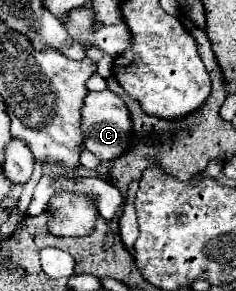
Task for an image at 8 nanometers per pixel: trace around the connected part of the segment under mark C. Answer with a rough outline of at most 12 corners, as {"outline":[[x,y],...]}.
{"outline":[[112,91],[88,93],[86,149],[112,161],[130,149],[132,117]]}

